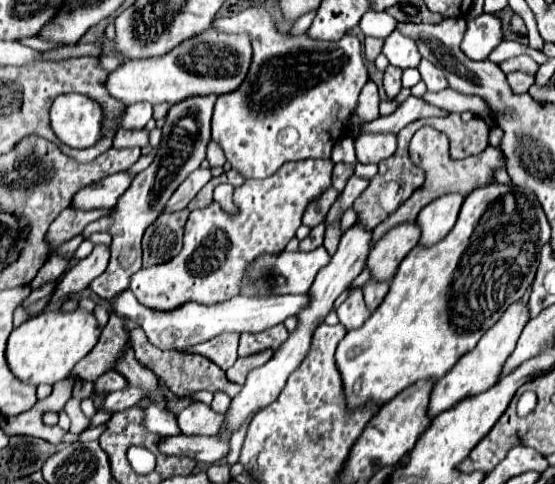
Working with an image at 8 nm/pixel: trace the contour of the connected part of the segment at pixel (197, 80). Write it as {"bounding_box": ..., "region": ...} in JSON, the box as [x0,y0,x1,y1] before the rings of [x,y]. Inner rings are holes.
{"bounding_box":[105,29,251,105],"region":[[[215,29],[203,31],[199,37],[191,37],[177,45],[163,57],[153,59],[131,59],[109,73],[105,89],[111,97],[123,105],[147,101],[155,103],[177,103],[191,95],[223,95],[235,91],[247,75],[251,63],[251,41],[247,35],[227,35]]]}

